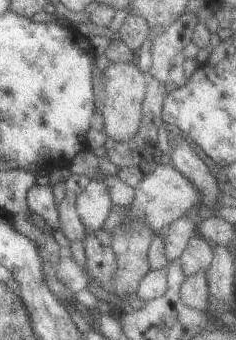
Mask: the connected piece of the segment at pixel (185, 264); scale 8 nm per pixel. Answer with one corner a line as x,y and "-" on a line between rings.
196,233
190,237
185,250
179,255
178,259
185,277
195,273
205,273
213,256
211,246

